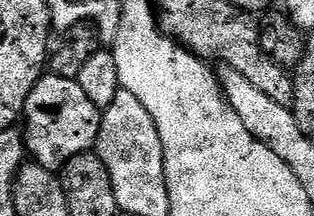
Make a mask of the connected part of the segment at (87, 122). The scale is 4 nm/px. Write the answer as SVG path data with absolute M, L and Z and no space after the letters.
M49 72L30 91L22 114L22 132L26 153L35 164L53 171L64 168L74 155L89 152L100 138L101 109L94 103L75 77L59 77Z

